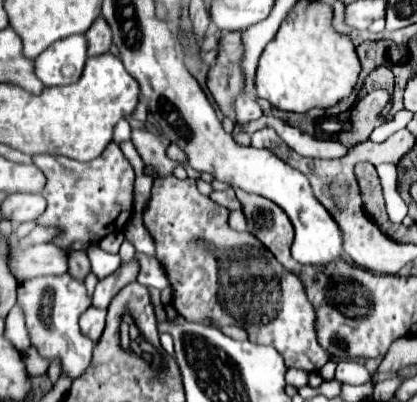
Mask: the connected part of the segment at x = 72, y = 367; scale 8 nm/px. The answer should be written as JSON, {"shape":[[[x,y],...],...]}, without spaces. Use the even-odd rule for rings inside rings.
{"shape":[[[70,273],[36,277],[24,281],[18,287],[18,301],[26,315],[26,325],[32,345],[38,347],[40,353],[50,361],[60,357],[62,371],[66,371],[72,379],[78,379],[90,365],[94,349],[94,343],[88,337],[84,337],[78,327],[78,317],[92,305],[90,297],[86,295],[84,283],[70,277]]]}

